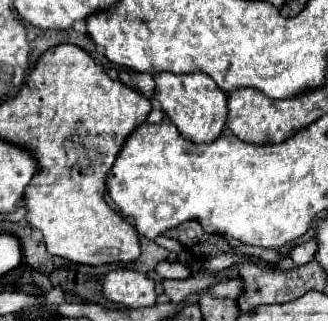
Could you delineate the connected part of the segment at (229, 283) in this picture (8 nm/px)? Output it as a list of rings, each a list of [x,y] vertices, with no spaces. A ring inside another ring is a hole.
[[[232,278],[232,280],[226,280],[226,282],[220,282],[220,284],[212,286],[210,294],[216,296],[216,298],[234,298],[236,300],[236,296],[240,296],[242,288],[244,288],[242,280],[240,278]]]

